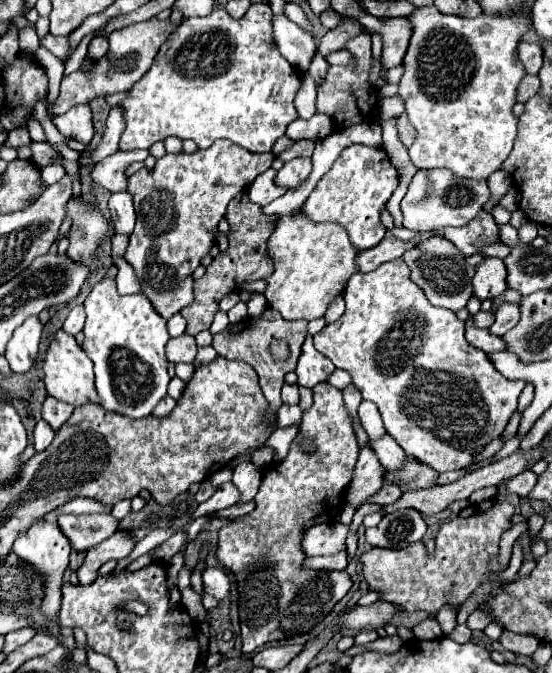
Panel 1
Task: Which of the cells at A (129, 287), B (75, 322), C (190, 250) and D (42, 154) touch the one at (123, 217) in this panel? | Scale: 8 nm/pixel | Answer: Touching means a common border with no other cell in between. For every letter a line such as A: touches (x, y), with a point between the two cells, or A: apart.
A: apart
B: apart
C: touches (134, 210)
D: apart

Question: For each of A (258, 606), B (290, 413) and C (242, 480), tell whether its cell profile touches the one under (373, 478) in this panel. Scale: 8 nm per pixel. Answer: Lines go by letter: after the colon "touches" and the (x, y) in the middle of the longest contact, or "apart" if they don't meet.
A: touches (352, 474)
B: apart
C: apart

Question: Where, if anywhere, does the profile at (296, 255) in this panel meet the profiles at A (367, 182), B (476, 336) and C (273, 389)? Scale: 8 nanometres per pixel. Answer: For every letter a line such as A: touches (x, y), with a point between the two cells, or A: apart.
A: touches (335, 223)
B: apart
C: touches (285, 318)

